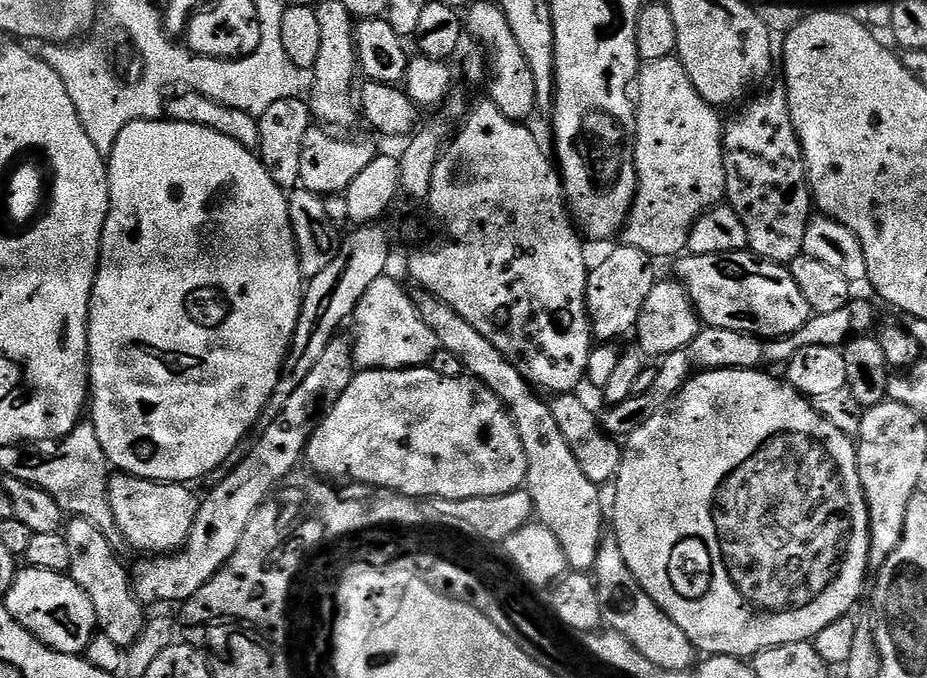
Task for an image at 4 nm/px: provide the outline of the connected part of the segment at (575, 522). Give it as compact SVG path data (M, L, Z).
M424 294L421 297L418 300L418 307L426 326L434 330L437 345L450 350L450 354L456 355L458 362L462 362L465 373L486 385L503 402L509 416L512 417L514 426L518 430L518 438L522 438L522 450L526 450L528 463L526 484L536 507L535 519L542 526L546 526L546 530L550 530L554 538L558 538L562 546L562 554L566 554L566 562L571 571L591 573L598 562L600 546L606 539L606 533L604 533L604 528L606 532L606 504L600 501L601 485L590 482L590 478L582 474L582 469L578 467L578 458L574 458L570 446L566 446L566 438L562 438L562 430L558 430L558 421L554 419L551 403L500 353L498 346L494 346L490 338L482 338L482 334L478 334L478 330L474 330L474 326L470 326L470 322L466 322L462 314L458 314L453 308L446 306L446 302L436 299L435 296Z

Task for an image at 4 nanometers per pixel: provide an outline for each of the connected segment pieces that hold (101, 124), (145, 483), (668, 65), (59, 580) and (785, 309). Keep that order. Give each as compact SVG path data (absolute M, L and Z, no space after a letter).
M84 42L45 43L38 55L54 69L58 78L62 78L62 86L66 86L66 94L70 94L70 102L74 102L74 110L78 110L84 132L107 158L127 124L135 120L161 119L166 112L166 100L152 88L131 88L123 84L116 77L107 54L98 45L80 43Z
M121 471L109 475L110 510L114 512L114 522L124 535L125 541L129 545L132 543L138 551L144 552L140 554L171 554L183 549L190 530L194 526L194 518L200 509L200 500L190 489L188 484L162 484L159 480L143 480Z
M669 58L667 60L650 60L641 67L638 73L638 91L634 96L636 102L636 197L632 203L632 209L628 215L628 221L622 229L623 243L642 250L650 257L672 256L676 258L687 249L688 239L692 223L713 204L719 204L725 199L724 187L726 186L726 170L724 169L724 130L725 125L720 124L721 113L705 102L702 94L694 88L694 82L686 74L686 70L680 65L679 59Z
M27 566L17 571L7 596L3 597L3 607L27 630L55 652L78 656L88 651L88 643L97 635L96 615L90 598L63 572L38 570Z
M751 251L697 256L684 254L675 261L675 264L675 279L684 285L690 294L696 313L707 327L748 332L751 336L779 338L794 335L810 318L806 298L802 298L802 290L798 290L798 282L794 282L791 271L785 265L757 258Z

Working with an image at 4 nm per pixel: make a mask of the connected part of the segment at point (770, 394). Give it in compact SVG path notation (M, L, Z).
M719 368L713 372L697 372L691 380L682 386L679 394L668 401L668 404L660 411L653 414L648 421L638 426L636 430L626 436L622 444L624 457L620 463L620 469L614 481L614 489L616 488L616 501L610 504L610 528L614 531L614 539L618 542L618 546L622 550L622 558L626 558L626 566L630 566L630 574L634 574L634 578L638 578L638 582L642 586L642 590L646 590L646 594L650 594L650 598L654 598L654 602L658 602L658 606L667 616L678 626L682 626L682 634L686 634L686 638L690 638L690 642L701 653L708 656L738 656L741 658L751 658L758 655L762 650L766 650L770 646L782 646L786 642L802 642L803 640L815 641L818 634L822 634L822 630L826 630L826 626L830 626L834 622L838 622L843 616L849 615L853 610L852 607L860 600L860 595L865 595L866 584L864 588L864 579L867 578L868 572L870 576L870 565L868 555L870 554L870 530L868 529L868 507L866 506L866 498L862 490L862 482L858 478L858 466L856 465L856 446L853 437L847 436L834 426L834 423L828 421L826 417L818 413L812 408L811 399L805 398L792 387L791 384L783 379L775 380L772 376L767 376L767 371L757 370L754 368Z

